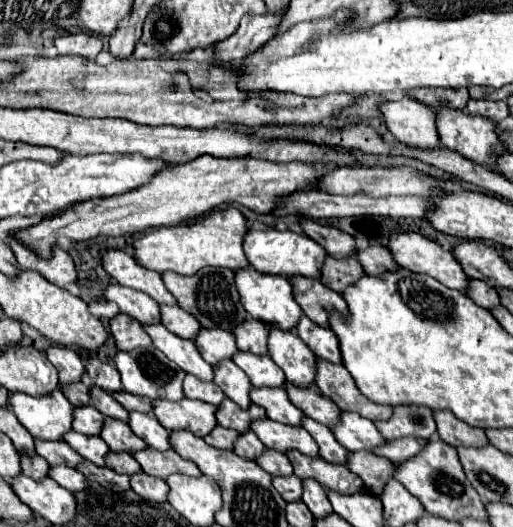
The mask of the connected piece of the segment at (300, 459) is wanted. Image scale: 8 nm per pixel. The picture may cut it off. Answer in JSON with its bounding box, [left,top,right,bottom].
[287,450,363,494]

